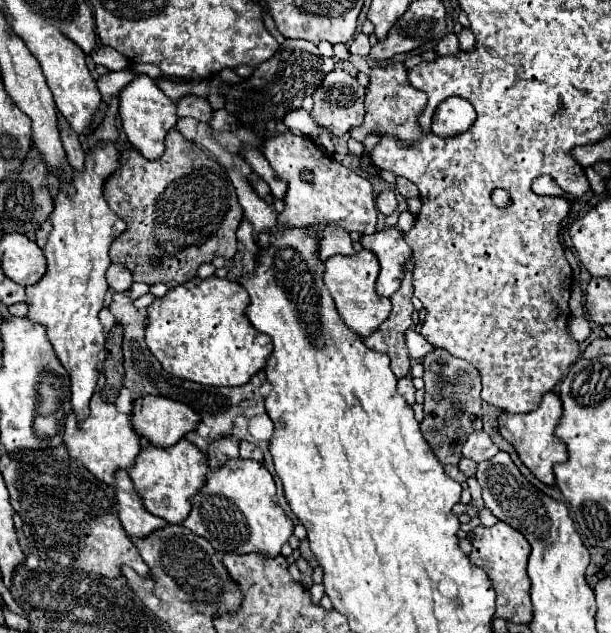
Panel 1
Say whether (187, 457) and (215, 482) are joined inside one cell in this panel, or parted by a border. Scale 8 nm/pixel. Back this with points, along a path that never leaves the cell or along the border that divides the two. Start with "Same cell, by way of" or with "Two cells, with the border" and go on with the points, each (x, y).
Two cells, with the border (182, 524), (182, 521), (191, 511), (191, 498), (203, 487), (206, 475), (211, 468)

